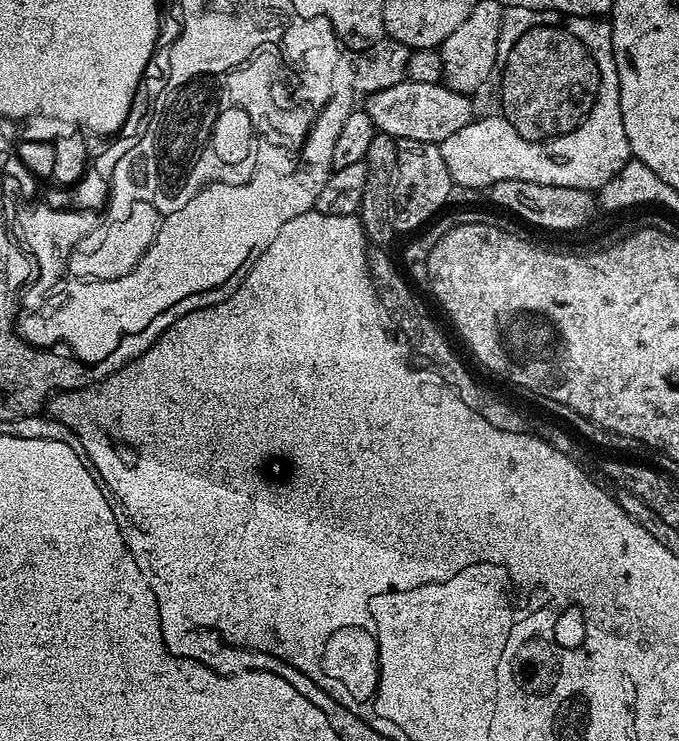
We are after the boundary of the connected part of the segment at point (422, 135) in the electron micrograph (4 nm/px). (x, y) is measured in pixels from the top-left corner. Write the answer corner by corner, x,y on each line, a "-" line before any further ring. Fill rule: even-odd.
407,78
400,82
404,88
392,86
392,92
378,90
380,96
376,95
376,100
372,100
372,104
363,101
363,111
372,108
372,113
368,117
371,119
376,116
374,126
377,133
388,128
385,133
387,136
391,136
393,132
400,132
397,140
439,145
446,138
450,138
450,134
462,130
462,126
466,126
474,119
472,104
468,101
471,99
465,93
454,92
440,82
437,84
414,82

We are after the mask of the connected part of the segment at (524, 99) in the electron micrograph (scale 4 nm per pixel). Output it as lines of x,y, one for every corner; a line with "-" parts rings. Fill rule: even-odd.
560,26
534,28
523,34
503,62
499,76
499,111
504,119
510,122
510,126
514,126
514,130
518,130
522,138
541,142
565,136
592,115
592,109
596,107
596,93
600,90
600,71
594,58
586,50
586,46
578,42
578,38
574,38

